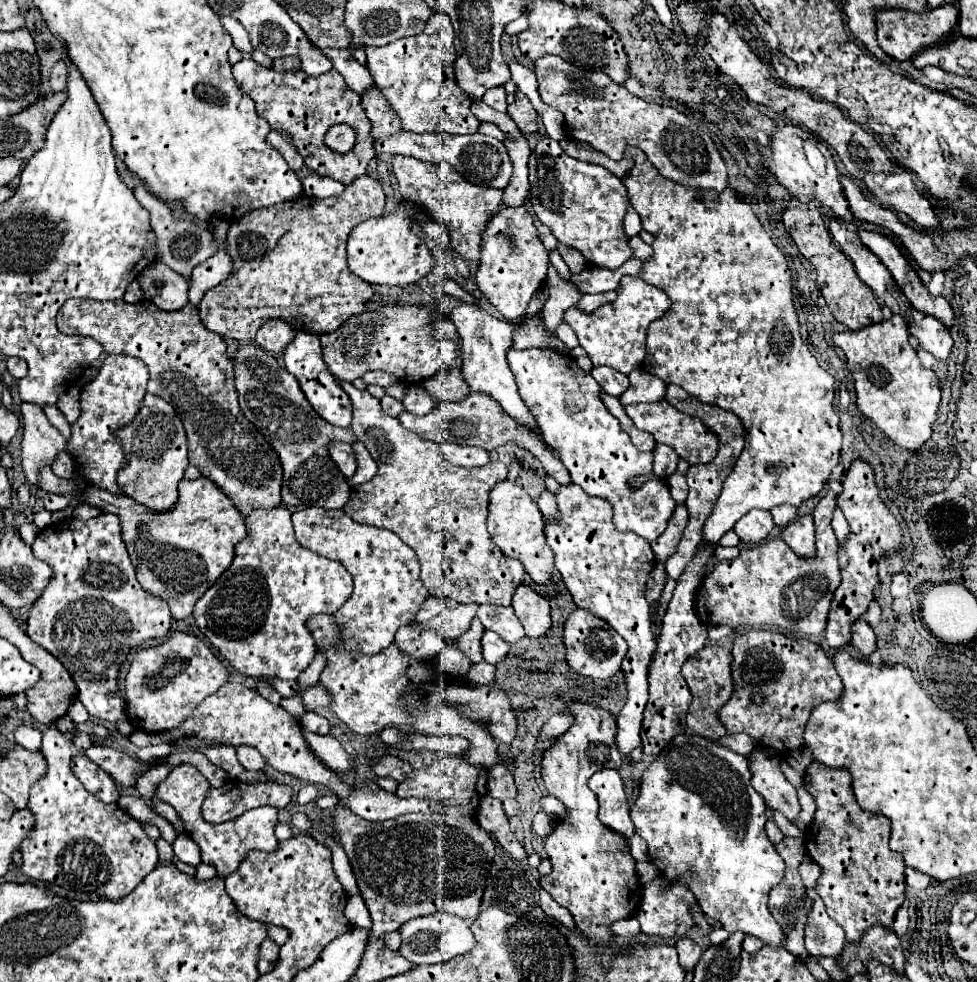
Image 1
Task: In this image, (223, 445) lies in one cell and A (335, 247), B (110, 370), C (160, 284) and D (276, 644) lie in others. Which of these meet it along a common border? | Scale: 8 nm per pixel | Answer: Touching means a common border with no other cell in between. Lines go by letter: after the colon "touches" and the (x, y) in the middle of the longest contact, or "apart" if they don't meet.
A: touches (205, 324)
B: touches (139, 359)
C: touches (164, 309)
D: touches (263, 509)

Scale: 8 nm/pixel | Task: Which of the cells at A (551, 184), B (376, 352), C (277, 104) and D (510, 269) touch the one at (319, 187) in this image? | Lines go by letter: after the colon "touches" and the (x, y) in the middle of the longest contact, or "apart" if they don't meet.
A: apart
B: apart
C: touches (330, 177)
D: apart

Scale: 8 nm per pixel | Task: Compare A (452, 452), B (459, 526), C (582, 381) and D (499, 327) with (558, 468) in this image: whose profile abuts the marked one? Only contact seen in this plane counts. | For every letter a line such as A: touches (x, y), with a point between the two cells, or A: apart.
A: touches (466, 445)
B: touches (417, 433)
C: touches (557, 456)
D: touches (506, 413)

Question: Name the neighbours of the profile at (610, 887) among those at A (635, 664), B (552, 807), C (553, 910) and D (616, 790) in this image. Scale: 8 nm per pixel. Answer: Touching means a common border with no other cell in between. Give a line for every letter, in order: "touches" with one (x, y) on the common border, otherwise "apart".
A: touches (615, 737)
B: touches (563, 805)
C: touches (560, 905)
D: touches (598, 803)

